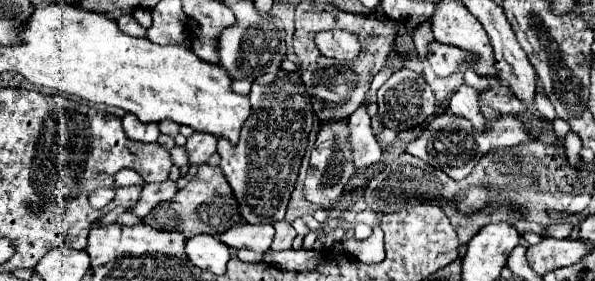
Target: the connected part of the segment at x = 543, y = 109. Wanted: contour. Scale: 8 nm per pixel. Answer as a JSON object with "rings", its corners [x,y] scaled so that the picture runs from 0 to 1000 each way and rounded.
{"rings":[[[903,331],[899,342],[899,370],[904,395],[923,431],[928,434],[936,420],[936,402],[918,335]]]}

